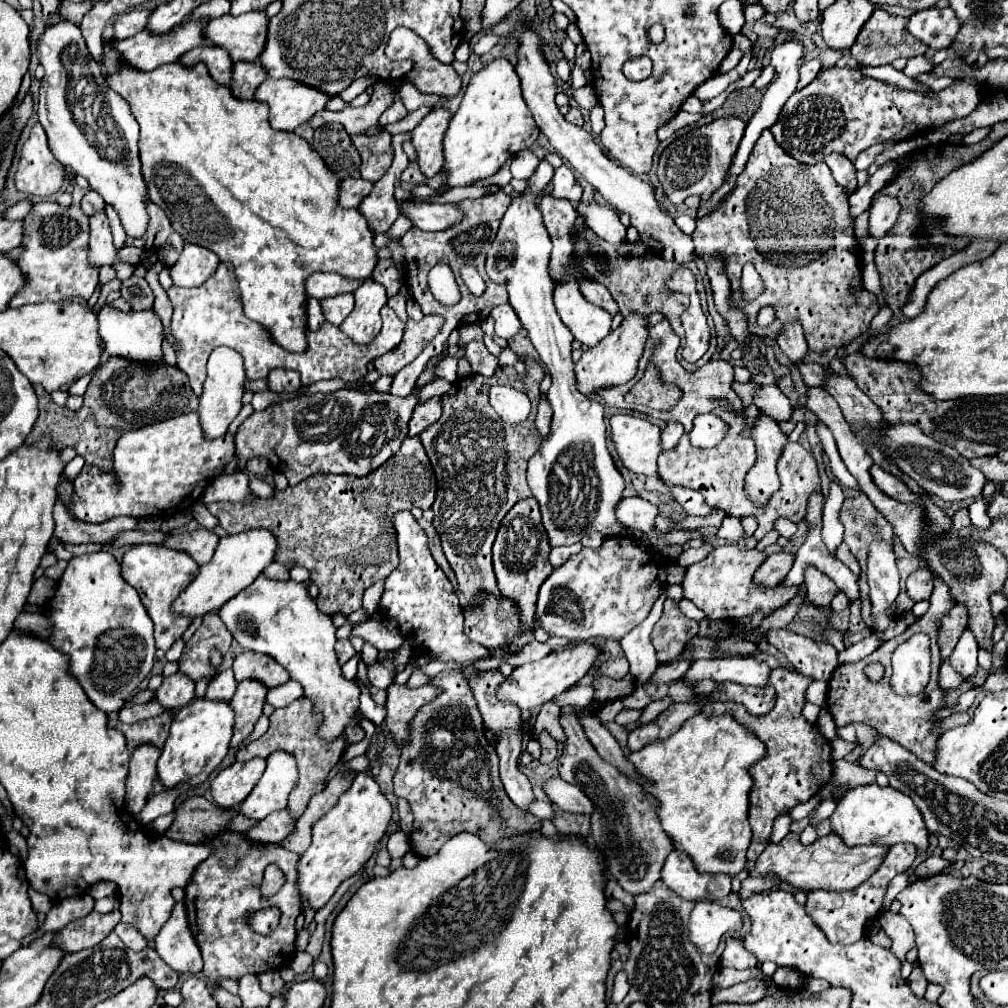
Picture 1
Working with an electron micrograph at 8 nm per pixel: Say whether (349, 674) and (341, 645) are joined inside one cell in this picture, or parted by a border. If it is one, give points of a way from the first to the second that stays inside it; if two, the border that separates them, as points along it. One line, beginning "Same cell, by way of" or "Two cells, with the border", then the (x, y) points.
Two cells, with the border (342, 666), (345, 663), (347, 663), (347, 661), (349, 661), (352, 657), (354, 657), (356, 653)

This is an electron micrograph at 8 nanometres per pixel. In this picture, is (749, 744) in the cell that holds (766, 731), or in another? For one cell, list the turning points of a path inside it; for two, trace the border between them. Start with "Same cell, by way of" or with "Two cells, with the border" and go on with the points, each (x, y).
Two cells, with the border (737, 719), (739, 723), (751, 729), (767, 746), (767, 755), (763, 757), (762, 761), (755, 763), (751, 767), (750, 772)

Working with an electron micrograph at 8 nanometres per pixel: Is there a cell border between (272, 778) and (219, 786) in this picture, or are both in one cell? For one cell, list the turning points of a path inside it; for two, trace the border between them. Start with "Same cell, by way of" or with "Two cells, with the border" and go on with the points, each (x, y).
Two cells, with the border (238, 810), (241, 803), (249, 796), (249, 793), (255, 788), (257, 781), (265, 772), (266, 760)

